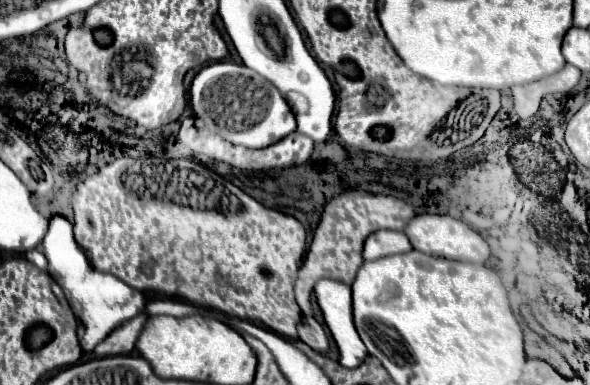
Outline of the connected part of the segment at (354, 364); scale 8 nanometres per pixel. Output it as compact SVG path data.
M320 280L314 288L316 300L322 308L324 322L338 346L340 358L338 362L344 368L358 368L364 358L368 356L368 350L364 342L360 340L354 320L352 320L352 294L350 286L334 280Z

